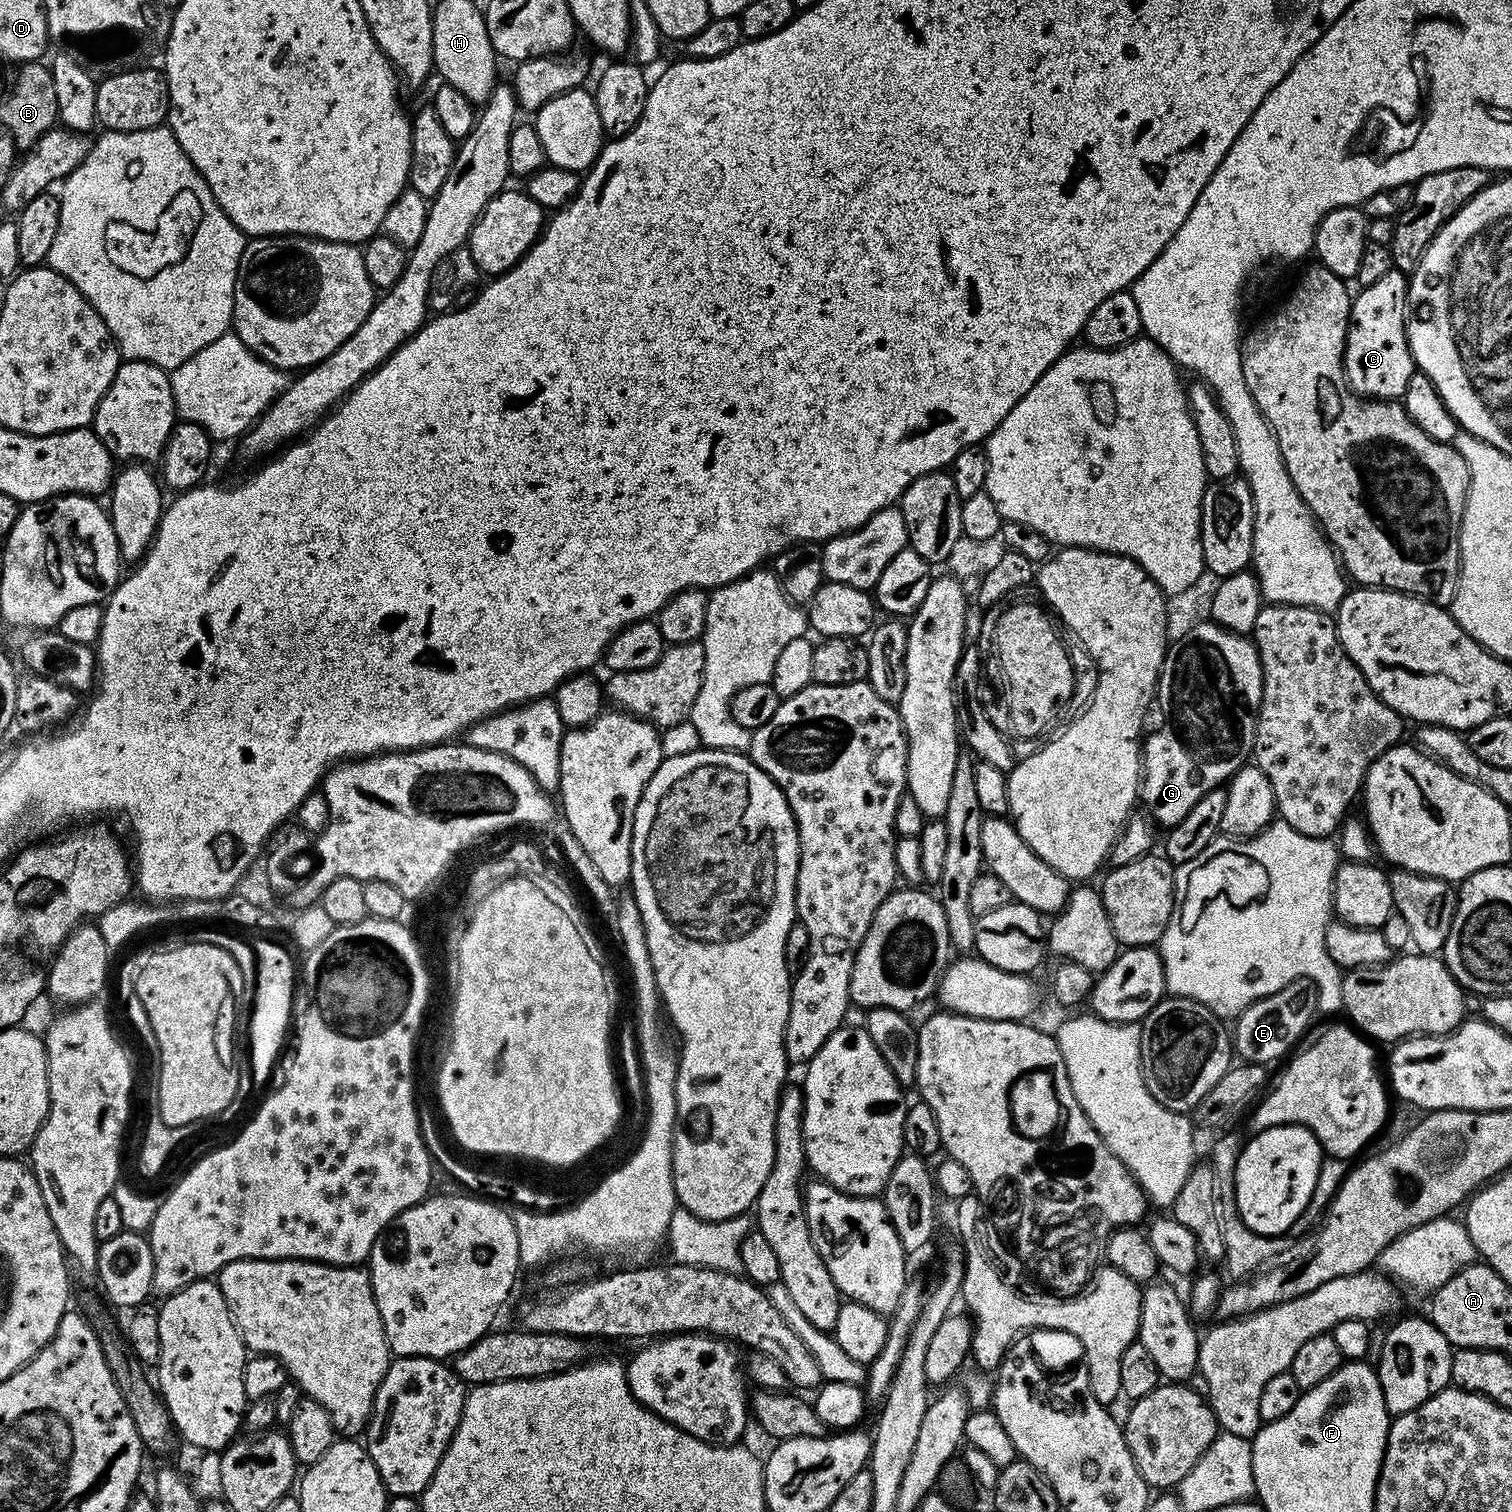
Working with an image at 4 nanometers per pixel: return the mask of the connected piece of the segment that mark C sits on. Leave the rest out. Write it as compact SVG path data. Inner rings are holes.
M1393 270L1383 278L1378 278L1378 282L1363 285L1359 289L1360 293L1355 293L1352 313L1348 319L1348 340L1344 343L1344 377L1348 379L1348 387L1361 398L1375 398L1380 402L1388 402L1393 398L1403 397L1413 372L1417 371L1417 366L1412 361L1406 327L1408 282L1409 277L1405 273L1403 276L1400 270Z

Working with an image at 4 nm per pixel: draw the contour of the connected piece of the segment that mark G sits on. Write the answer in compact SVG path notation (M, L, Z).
M1211 619L1202 621L1181 640L1171 641L1164 654L1164 665L1160 667L1160 682L1156 686L1155 699L1164 716L1172 716L1169 724L1157 732L1149 731L1142 740L1142 775L1140 777L1139 803L1143 811L1161 829L1172 828L1186 814L1190 814L1194 802L1212 788L1221 787L1232 779L1239 768L1249 763L1256 719L1260 713L1264 675L1262 662L1255 644L1247 635L1226 630Z

